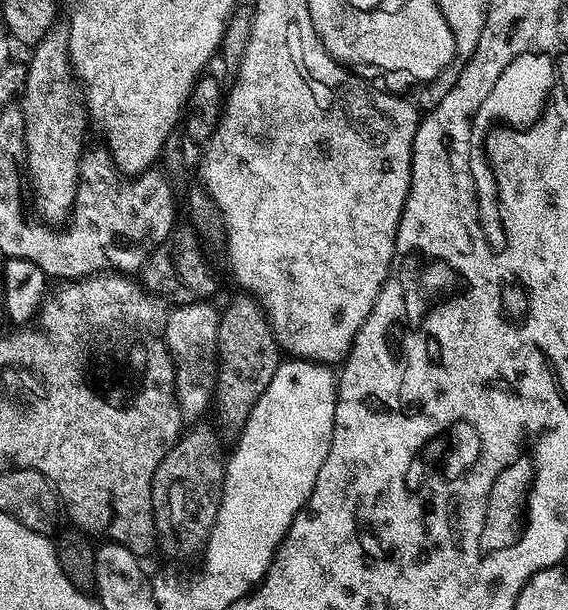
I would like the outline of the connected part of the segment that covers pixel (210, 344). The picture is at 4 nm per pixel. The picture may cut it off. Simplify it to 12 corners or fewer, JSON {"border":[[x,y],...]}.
{"border":[[176,305],[165,345],[193,422],[217,391],[218,309]]}

